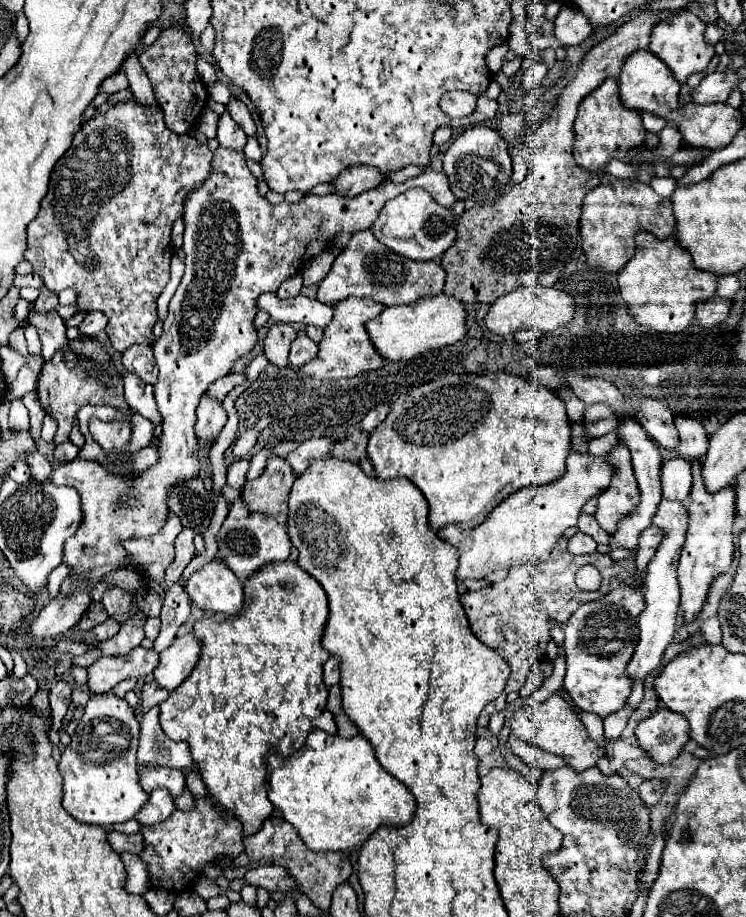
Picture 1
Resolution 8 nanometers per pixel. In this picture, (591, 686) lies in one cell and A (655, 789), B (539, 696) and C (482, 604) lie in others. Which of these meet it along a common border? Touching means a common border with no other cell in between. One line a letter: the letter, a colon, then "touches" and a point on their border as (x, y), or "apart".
A: apart
B: touches (565, 666)
C: touches (587, 602)

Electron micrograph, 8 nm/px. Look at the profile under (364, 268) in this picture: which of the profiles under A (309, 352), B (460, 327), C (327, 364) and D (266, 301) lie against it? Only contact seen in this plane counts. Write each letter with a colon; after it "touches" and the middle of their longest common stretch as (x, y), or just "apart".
A: apart
B: touches (415, 300)
C: touches (360, 296)
D: touches (322, 302)

